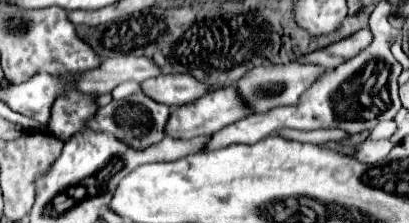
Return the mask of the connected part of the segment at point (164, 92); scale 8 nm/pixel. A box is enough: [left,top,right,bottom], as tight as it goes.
[141,73,217,107]

